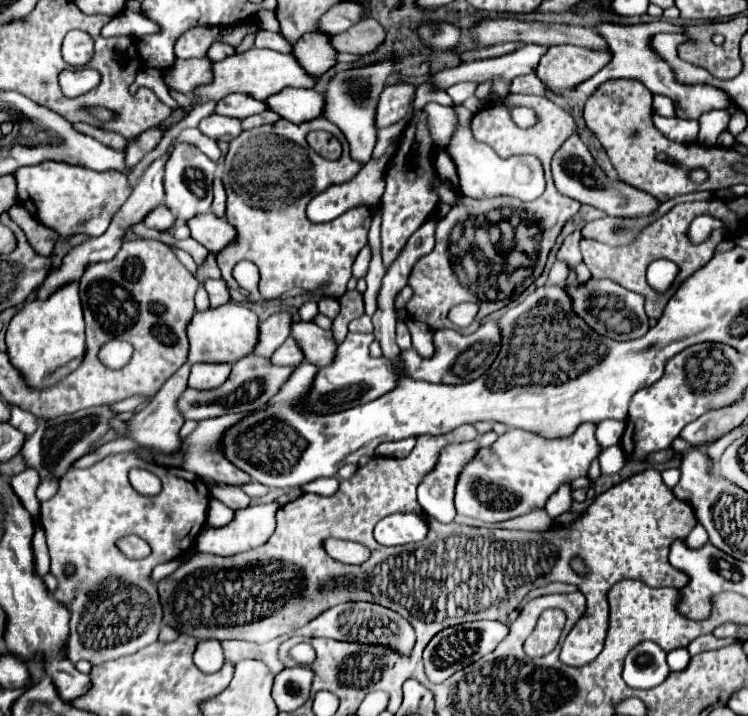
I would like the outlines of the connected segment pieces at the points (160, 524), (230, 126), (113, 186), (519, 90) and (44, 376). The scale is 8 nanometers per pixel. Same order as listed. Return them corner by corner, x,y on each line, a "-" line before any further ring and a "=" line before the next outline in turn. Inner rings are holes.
132,452
110,454
86,470
70,470
60,480
56,496
42,502
40,524
50,550
50,572
58,578
54,598
72,612
64,654
72,664
78,660
102,664
134,654
158,638
162,606
150,572
156,564
170,562
190,550
206,522
208,486
200,478
198,484
186,478
198,476
174,466
148,466
-
132,468
154,472
162,480
162,492
156,496
138,494
128,482
-
128,534
144,538
152,554
144,560
128,560
116,546
-
68,566
76,566
74,574
66,574
=
210,114
210,116
202,118
198,128
202,134
206,134
208,138
212,138
216,142
230,142
232,138
236,138
242,132
238,118
226,118
226,116
218,116
218,114
=
44,160
36,166
22,166
14,172
16,178
16,200
46,228
56,230
60,236
88,234
100,236
110,226
112,216
130,196
126,176
116,170
90,170
84,166
=
526,74
526,76
518,76
512,80
510,92
516,94
536,94
536,96
546,96
546,88
540,82
540,78
536,74
=
68,282
52,292
48,298
26,300
12,316
6,330
6,348
14,366
30,380
32,386
52,386
60,376
50,376
56,368
68,364
72,358
82,358
86,352
85,321
78,296
78,282

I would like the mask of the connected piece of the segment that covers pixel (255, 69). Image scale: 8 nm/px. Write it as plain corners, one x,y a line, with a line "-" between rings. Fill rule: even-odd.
250,48
246,52
240,54
232,54
220,62
212,62
212,82
202,84
198,88
194,88
192,92
192,110
196,104
200,102
208,102
208,100
222,100
228,94
240,92
240,94
250,94
252,98
264,100
270,94
276,94
278,90
286,88
286,86
298,86
298,88
312,88
314,86
314,78
308,76
302,66
296,62
296,58
292,54
282,54
276,50
266,50
266,48

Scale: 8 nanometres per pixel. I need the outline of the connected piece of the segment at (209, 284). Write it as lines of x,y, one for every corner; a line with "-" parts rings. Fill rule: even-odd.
206,280
204,284
208,296
210,296
210,306
216,308
220,304
226,304
230,300
230,292
228,292
228,286
224,280

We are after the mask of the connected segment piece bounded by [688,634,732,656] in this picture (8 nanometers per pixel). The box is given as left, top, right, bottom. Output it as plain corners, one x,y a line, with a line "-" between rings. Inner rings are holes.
706,634
706,636
698,636
696,640
690,642
688,646
688,652
694,656
698,652
704,652
704,650
716,650
716,648
722,648
722,646
730,646
732,644
732,638
714,638
712,634

